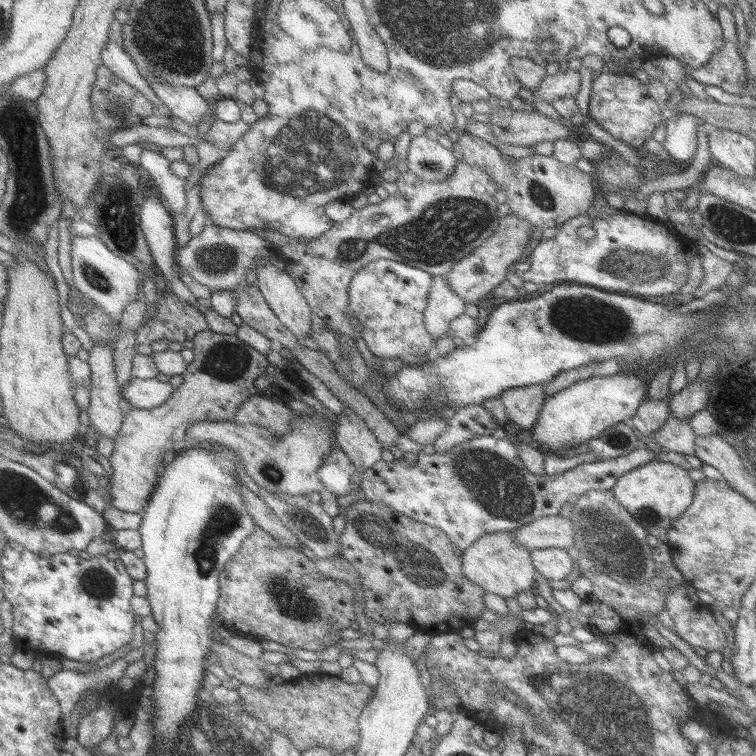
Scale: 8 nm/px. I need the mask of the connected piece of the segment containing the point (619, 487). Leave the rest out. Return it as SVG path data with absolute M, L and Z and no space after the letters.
M651 460L622 474L610 488L614 500L625 508L640 524L646 534L655 536L660 543L666 542L667 529L671 521L675 520L691 504L694 482L687 476L687 470L665 461Z

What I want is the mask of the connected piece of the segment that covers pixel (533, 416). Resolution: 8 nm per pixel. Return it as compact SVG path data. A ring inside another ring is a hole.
M534 384L523 388L504 390L498 394L503 403L507 423L515 424L521 430L527 430L537 421L538 412L547 396L544 396L542 386Z

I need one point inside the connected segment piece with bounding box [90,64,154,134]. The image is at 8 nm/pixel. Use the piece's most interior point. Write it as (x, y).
(115, 105)

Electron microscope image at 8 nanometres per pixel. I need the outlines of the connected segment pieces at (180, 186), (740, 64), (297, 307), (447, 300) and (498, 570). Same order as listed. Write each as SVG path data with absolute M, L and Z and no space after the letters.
M142 149L135 166L145 178L150 178L158 196L167 204L166 210L173 216L185 209L186 178L175 176L169 163L160 153Z
M718 2L715 19L722 31L722 45L711 53L703 66L687 67L685 72L703 86L719 87L732 95L740 94L744 79L744 62L737 51L734 18L725 5Z
M255 266L253 268L257 290L264 302L274 312L277 320L295 338L307 338L311 330L311 314L303 296L297 291L288 269L279 270L275 266Z
M444 276L431 278L422 323L432 342L448 334L449 323L463 314L463 306L463 301L447 289Z
M512 531L482 534L462 551L463 576L484 592L495 594L499 598L516 598L520 592L534 590L534 582L539 574L530 561L529 550L514 544L513 539Z

